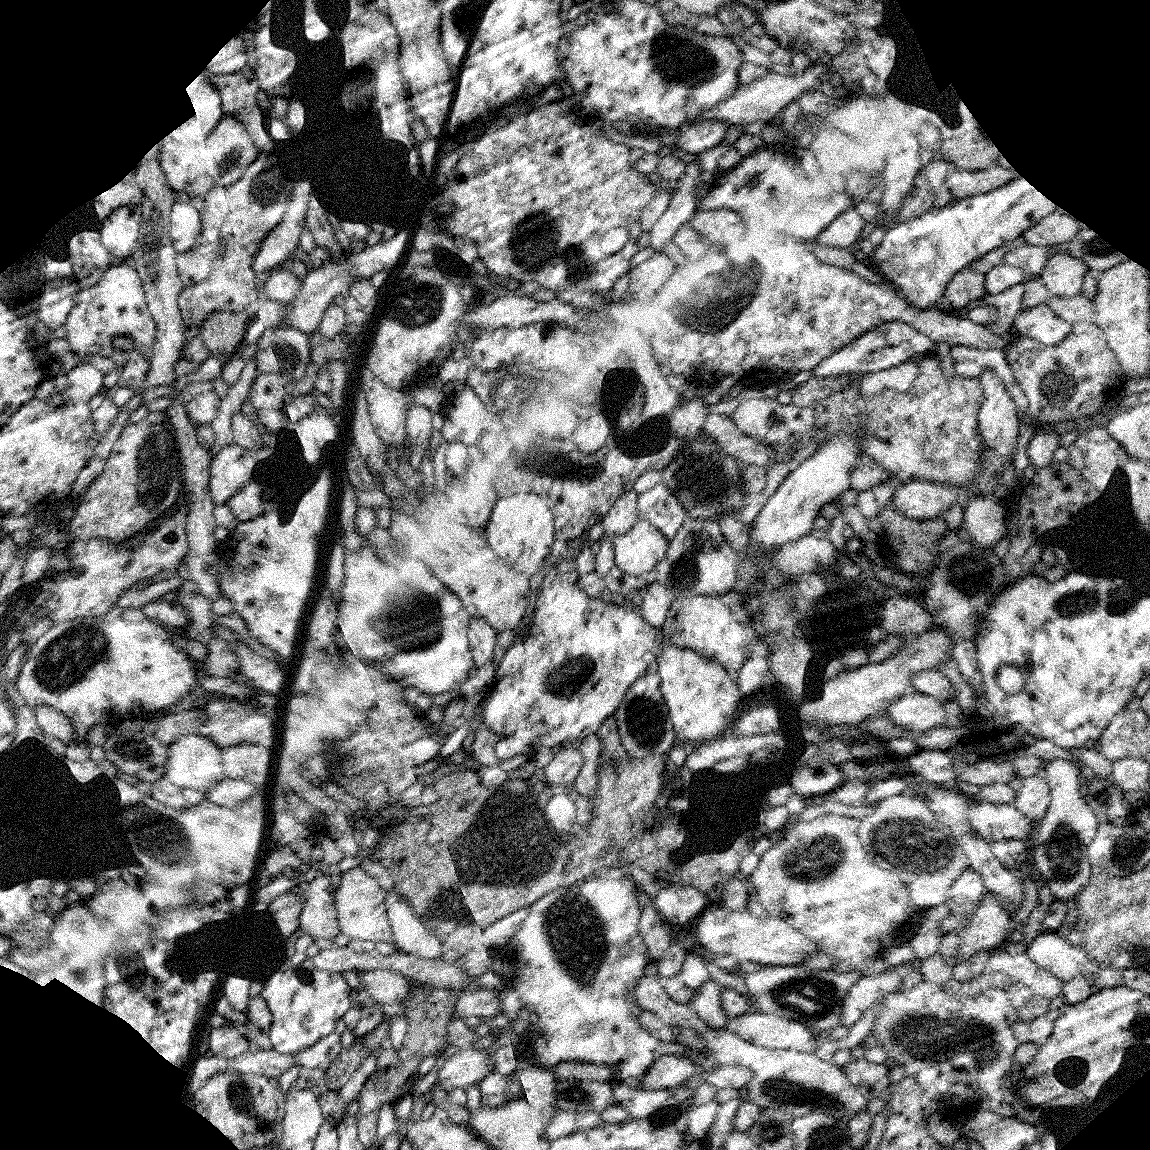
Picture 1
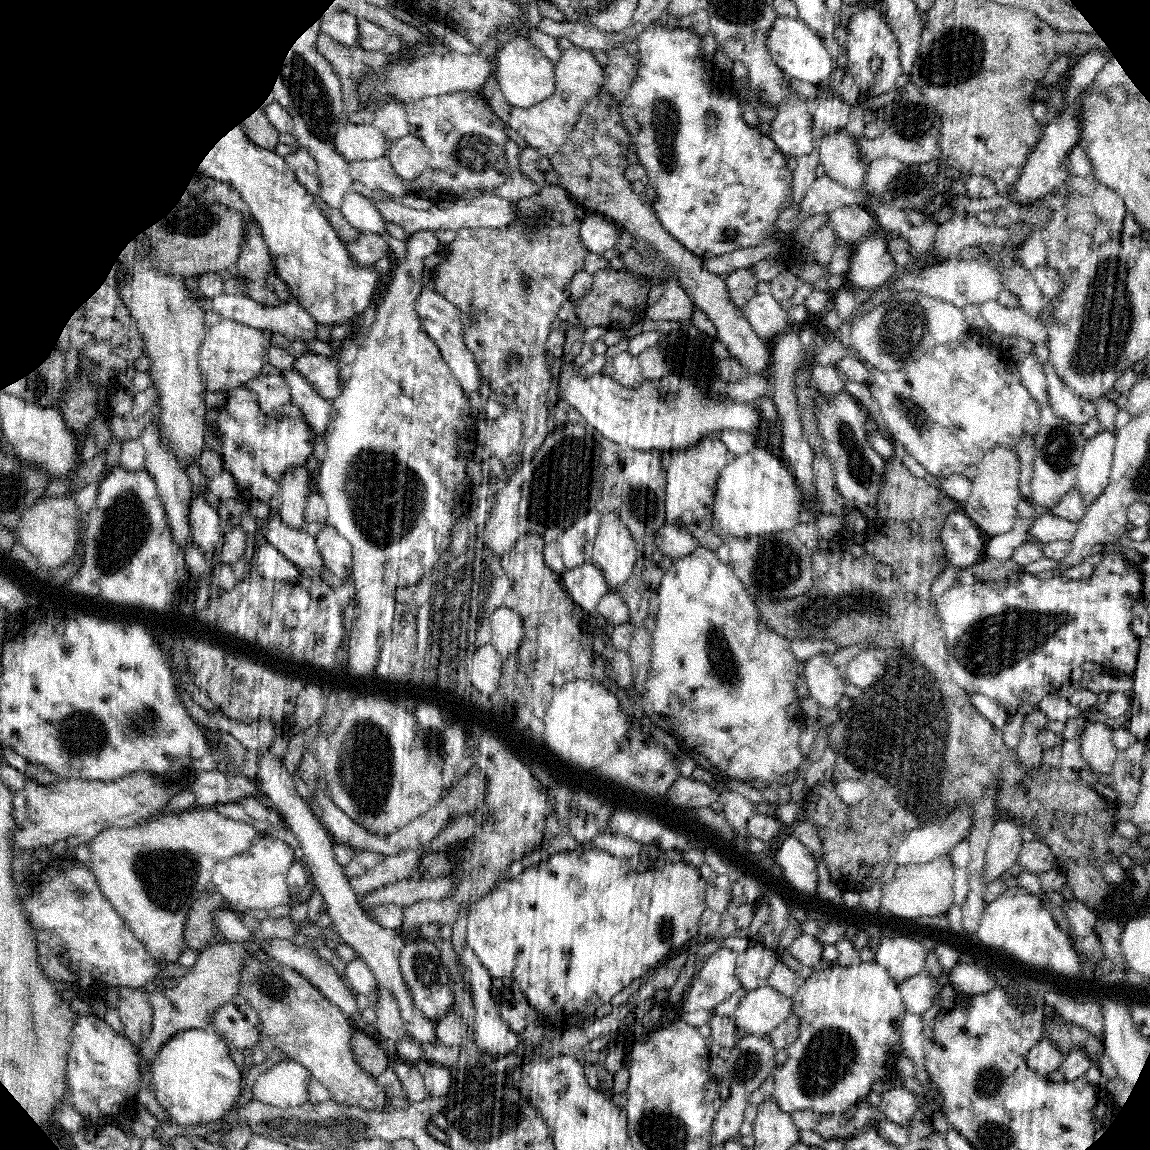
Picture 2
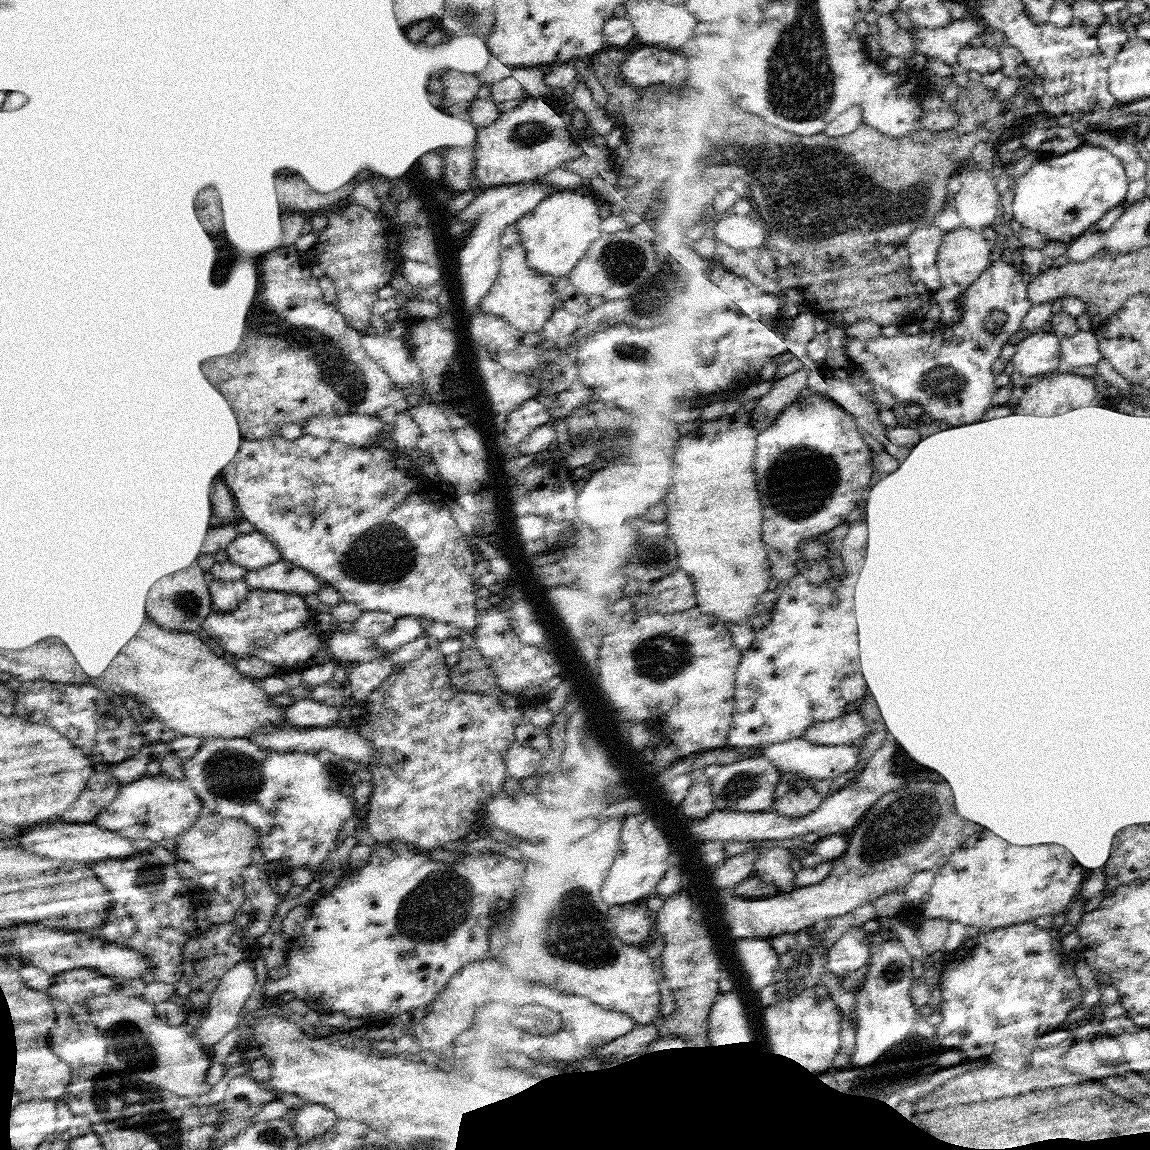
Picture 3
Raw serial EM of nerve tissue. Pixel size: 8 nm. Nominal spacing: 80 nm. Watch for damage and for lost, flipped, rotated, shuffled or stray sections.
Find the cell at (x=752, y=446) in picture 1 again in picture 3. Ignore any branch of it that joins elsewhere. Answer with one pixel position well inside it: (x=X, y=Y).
(x=269, y=353)

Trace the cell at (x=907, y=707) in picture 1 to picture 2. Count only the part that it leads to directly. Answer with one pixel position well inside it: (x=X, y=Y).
(x=765, y=317)

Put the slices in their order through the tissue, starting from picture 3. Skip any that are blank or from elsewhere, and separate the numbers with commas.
3, 2, 1

